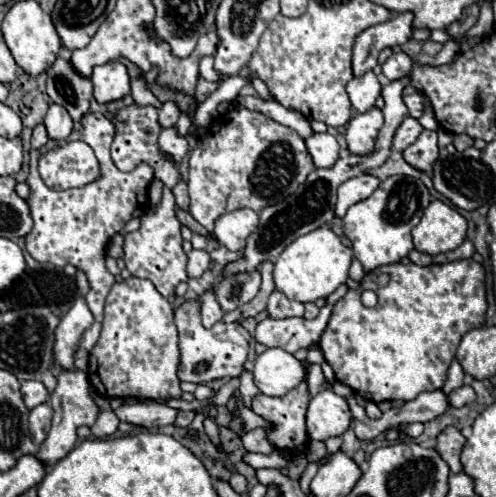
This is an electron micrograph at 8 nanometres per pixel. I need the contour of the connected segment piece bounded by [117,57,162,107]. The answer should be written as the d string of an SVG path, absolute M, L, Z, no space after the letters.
M120 57L118 62L126 65L131 80L131 95L134 101L142 103L142 105L154 105L154 107L160 107L162 103L152 95L152 91L147 89L147 83L143 79L142 71L133 63L130 63L128 59Z

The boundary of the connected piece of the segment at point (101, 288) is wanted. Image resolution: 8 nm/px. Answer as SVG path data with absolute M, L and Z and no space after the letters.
M86 113L82 119L82 129L74 131L68 141L72 139L82 139L94 149L100 167L102 167L102 177L100 181L94 181L86 187L80 189L66 189L66 191L54 191L44 185L44 181L38 175L38 159L45 150L57 147L55 140L49 139L46 146L40 150L30 151L30 177L28 185L32 189L28 205L34 217L34 229L30 235L26 235L26 249L36 261L48 261L56 267L62 265L74 265L76 269L84 271L90 283L90 291L86 295L86 303L94 315L94 325L82 335L80 347L76 351L76 367L80 371L88 369L88 353L96 345L98 335L100 335L100 325L102 325L102 309L106 295L110 287L114 285L114 275L108 273L106 269L106 249L110 239L120 233L120 229L134 217L142 215L148 209L148 185L154 179L152 167L146 163L138 165L136 171L124 173L120 171L112 159L110 159L110 145L114 139L114 125L102 115L102 113Z

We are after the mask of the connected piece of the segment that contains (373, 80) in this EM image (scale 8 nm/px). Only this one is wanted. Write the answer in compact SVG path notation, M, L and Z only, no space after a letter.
M368 71L364 73L362 77L354 77L350 83L348 83L348 95L350 95L350 101L352 101L352 107L360 113L368 111L374 107L374 101L378 99L380 95L380 83L378 83L378 77Z

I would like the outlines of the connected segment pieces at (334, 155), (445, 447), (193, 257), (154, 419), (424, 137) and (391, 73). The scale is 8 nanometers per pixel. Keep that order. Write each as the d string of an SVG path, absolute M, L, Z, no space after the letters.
M314 133L306 139L306 147L316 167L332 167L338 159L338 141L330 133Z
M446 427L434 443L434 449L440 453L440 457L448 463L450 473L460 473L462 463L460 463L460 451L464 447L464 437L456 427Z
M192 249L188 253L188 267L186 267L186 273L190 277L200 277L210 265L210 255L206 251L196 251Z
M124 403L120 405L116 411L120 421L126 423L134 423L134 425L142 425L142 427L162 427L162 425L170 425L174 423L178 409L172 409L164 403L152 403L152 405L144 405L144 403Z
M422 131L422 135L408 149L404 149L404 159L408 165L432 173L432 165L438 159L436 131Z
M396 51L390 59L386 59L380 69L382 69L382 75L390 81L396 81L396 79L402 79L410 73L414 61L404 53L404 51Z

